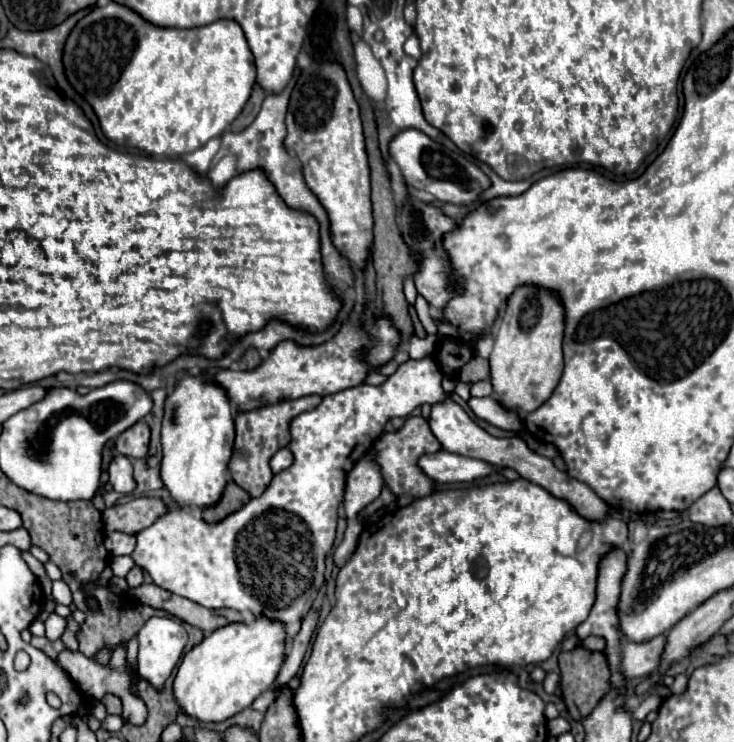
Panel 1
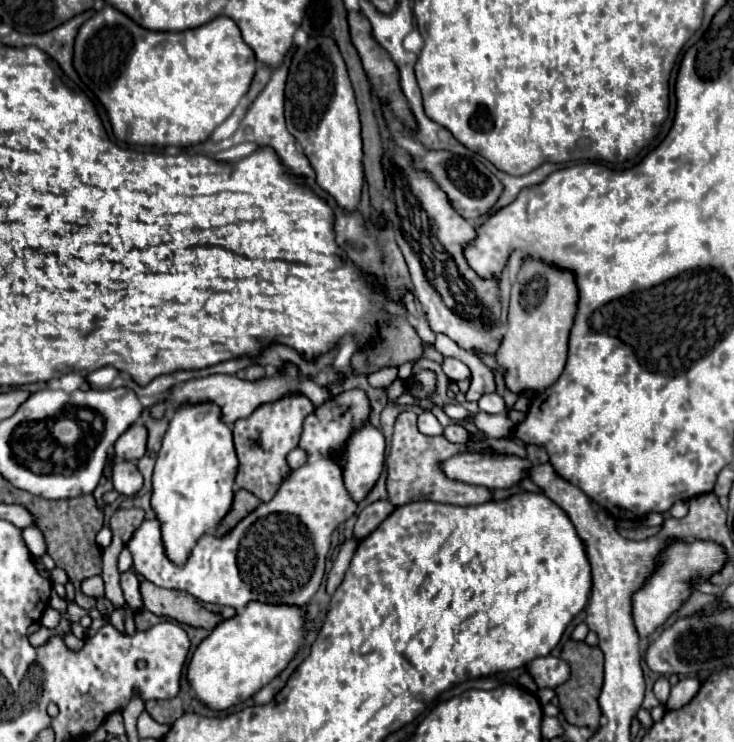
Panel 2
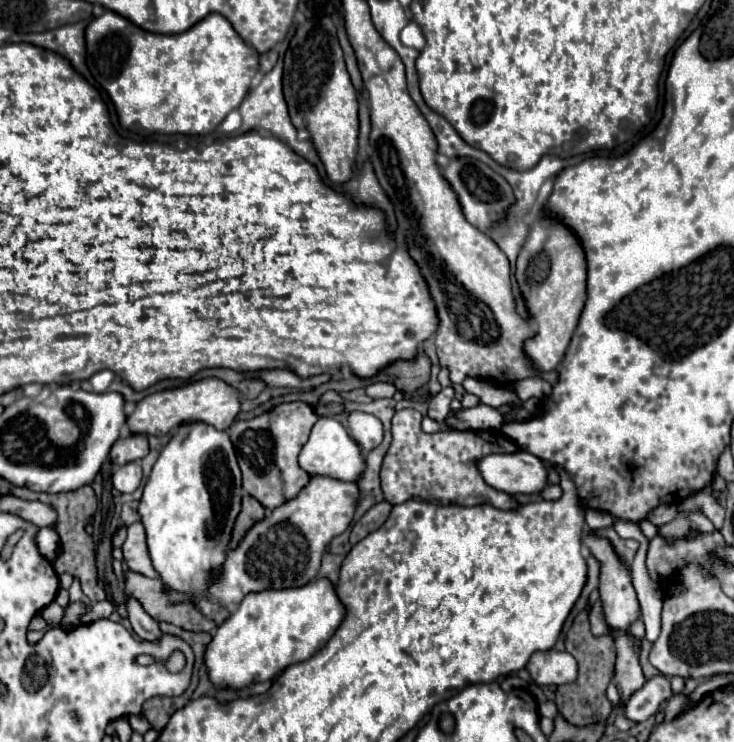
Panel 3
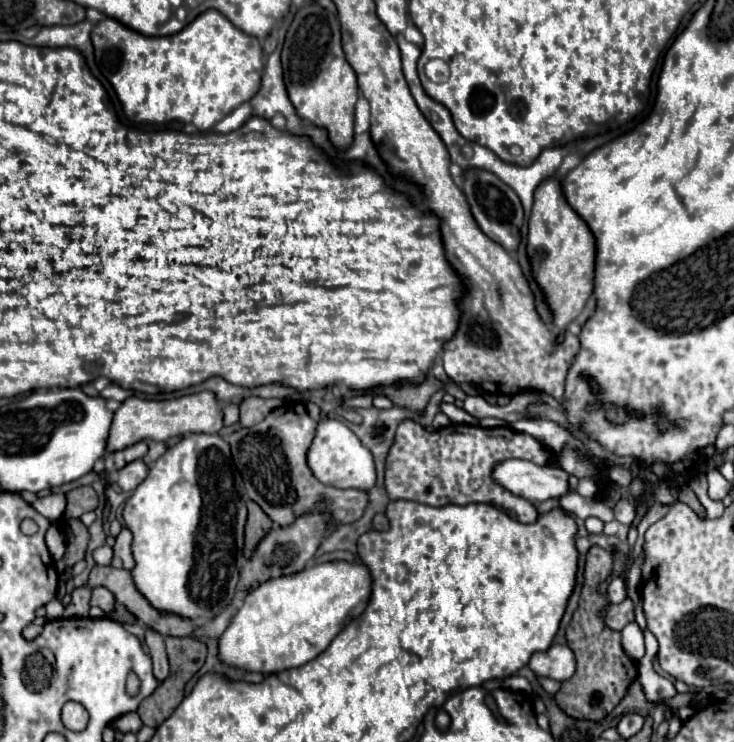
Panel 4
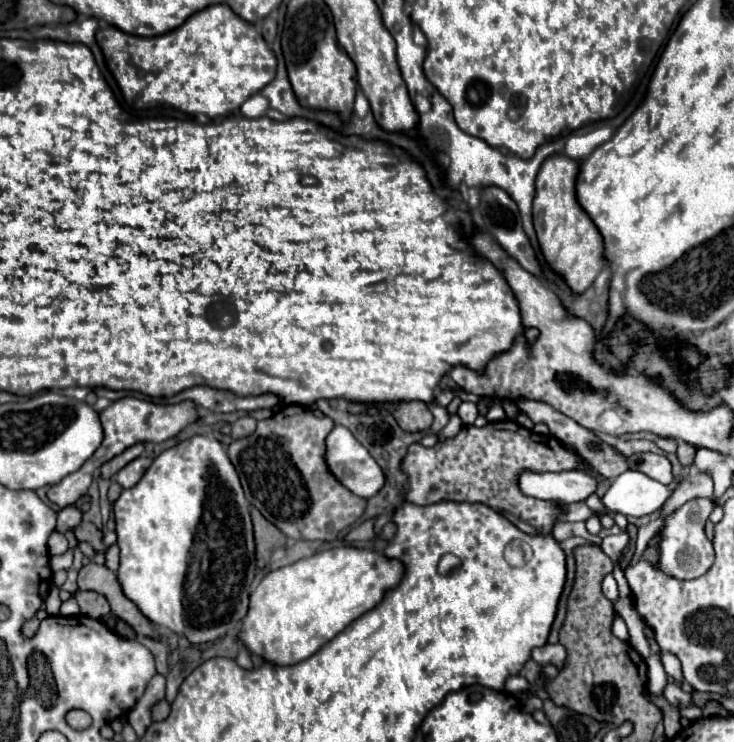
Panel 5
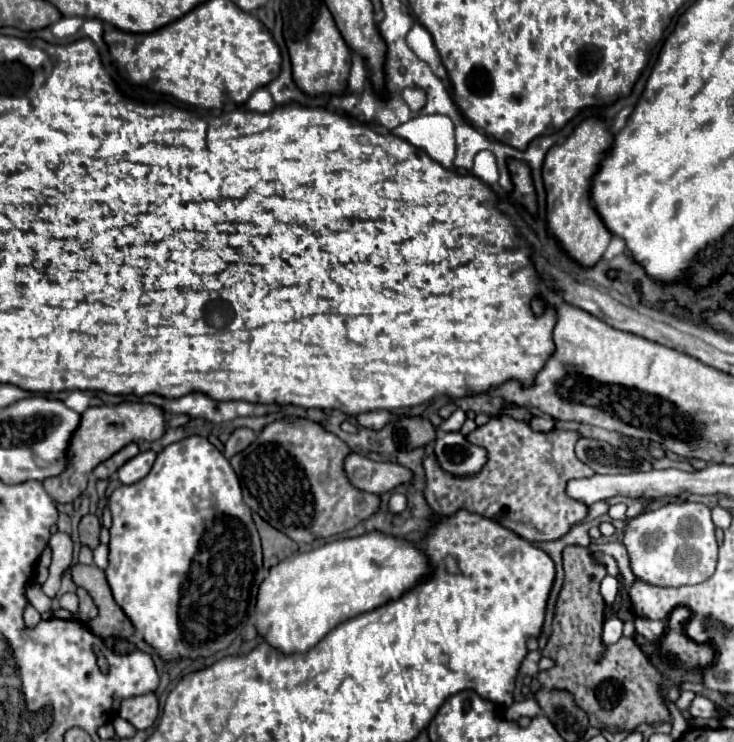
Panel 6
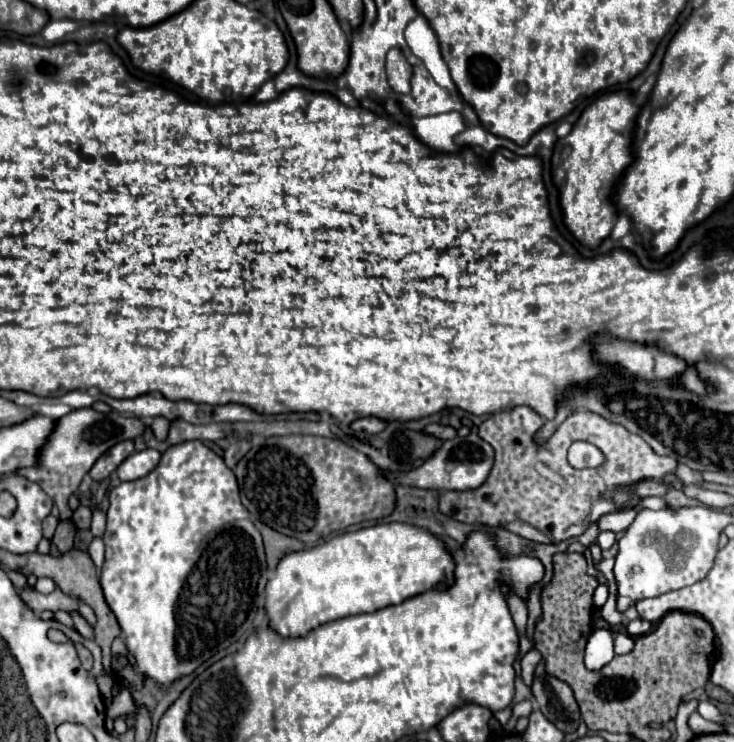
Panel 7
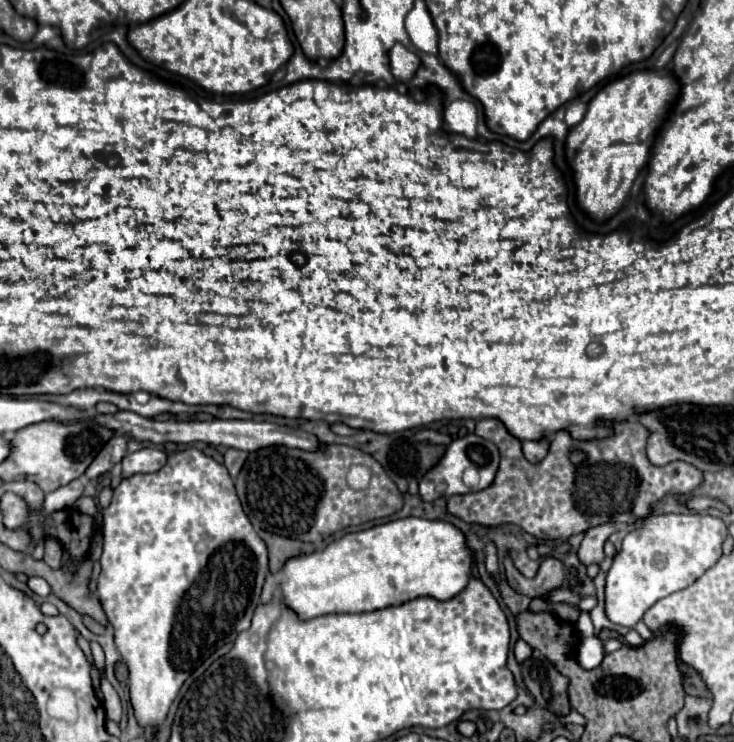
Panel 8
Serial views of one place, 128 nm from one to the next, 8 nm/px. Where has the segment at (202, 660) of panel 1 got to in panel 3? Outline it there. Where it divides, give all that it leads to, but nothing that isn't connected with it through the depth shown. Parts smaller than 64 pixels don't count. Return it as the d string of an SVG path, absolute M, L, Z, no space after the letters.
M326 578L314 580L302 588L248 594L238 610L218 626L206 648L204 666L208 678L214 686L232 690L272 680L290 664L308 660L320 650L336 632L342 618L344 606Z

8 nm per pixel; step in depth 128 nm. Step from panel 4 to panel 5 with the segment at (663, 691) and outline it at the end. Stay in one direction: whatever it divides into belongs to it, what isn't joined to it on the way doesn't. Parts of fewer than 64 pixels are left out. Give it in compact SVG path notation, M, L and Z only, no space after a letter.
M668 683L666 688L664 688L664 696L670 704L676 704L676 706L690 706L690 700L692 696L682 692L681 686L676 683Z

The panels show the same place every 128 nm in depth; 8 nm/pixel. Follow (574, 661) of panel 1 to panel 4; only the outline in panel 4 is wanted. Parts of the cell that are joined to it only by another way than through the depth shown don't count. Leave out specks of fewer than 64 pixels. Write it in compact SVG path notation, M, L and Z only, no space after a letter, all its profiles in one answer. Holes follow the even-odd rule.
M598 546L590 548L590 552L586 556L584 588L582 588L580 606L574 612L570 626L566 628L568 646L576 654L578 668L570 680L562 682L562 688L554 696L554 700L562 708L562 712L566 712L568 716L572 716L576 720L594 720L594 722L602 720L606 714L610 714L616 708L616 704L626 694L628 684L638 674L638 670L636 670L638 664L632 658L628 658L628 662L626 662L626 654L620 644L620 632L610 630L600 618L600 610L608 604L608 598L598 594L598 584L602 580L606 580L610 576L610 572L612 572L612 556ZM628 666L630 666L630 682L628 682Z

